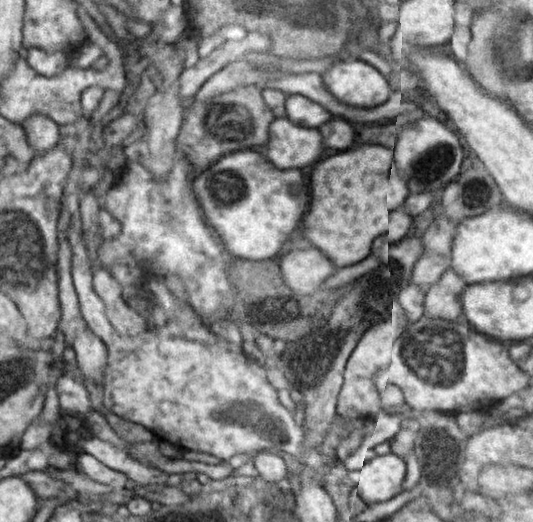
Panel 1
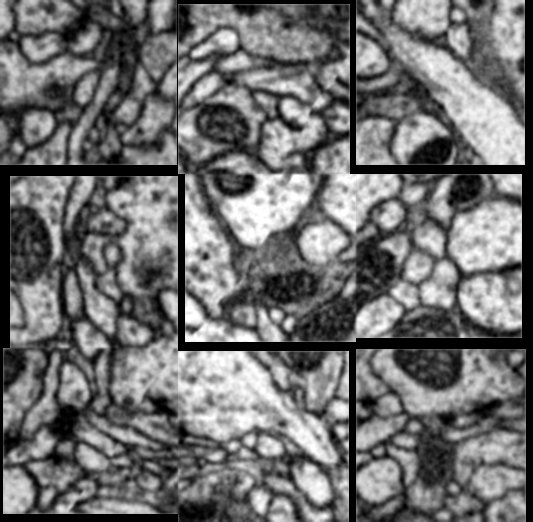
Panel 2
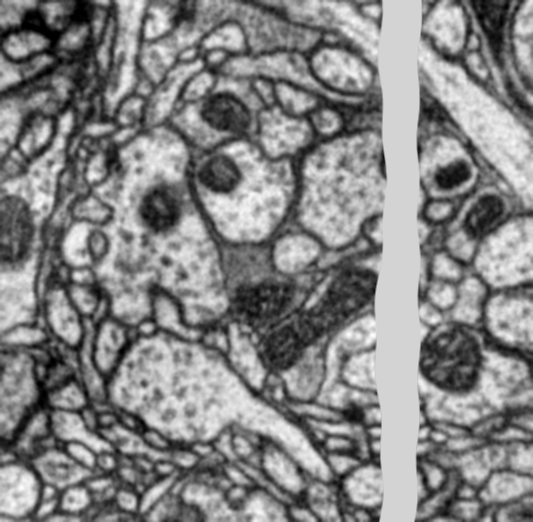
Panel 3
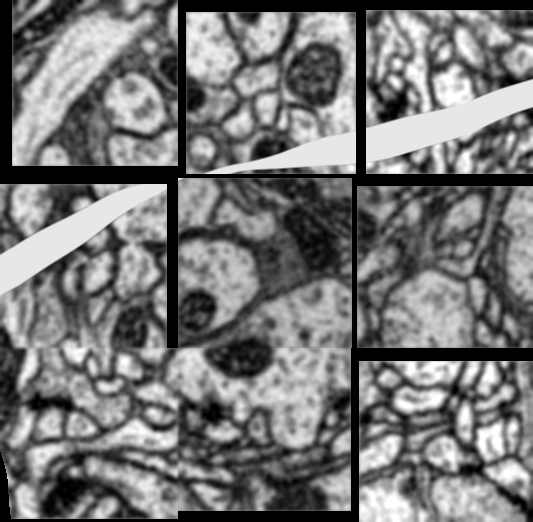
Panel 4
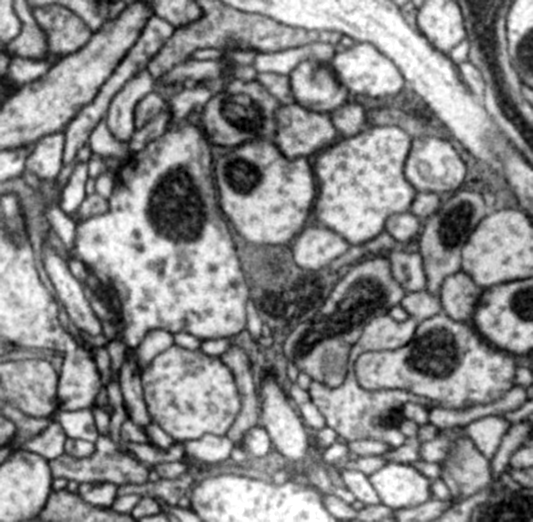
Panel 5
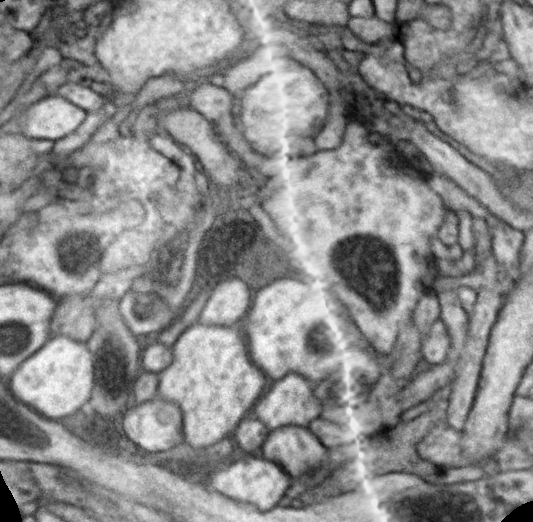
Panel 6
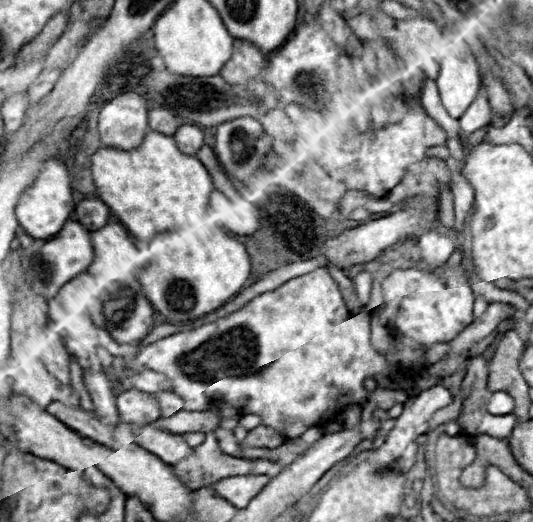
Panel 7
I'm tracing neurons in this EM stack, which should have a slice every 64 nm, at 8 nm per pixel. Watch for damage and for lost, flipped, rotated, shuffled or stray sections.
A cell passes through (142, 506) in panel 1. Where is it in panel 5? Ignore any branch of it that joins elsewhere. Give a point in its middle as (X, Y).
(148, 507)

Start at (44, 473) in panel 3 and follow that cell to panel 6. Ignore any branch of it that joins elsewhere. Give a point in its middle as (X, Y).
(329, 7)

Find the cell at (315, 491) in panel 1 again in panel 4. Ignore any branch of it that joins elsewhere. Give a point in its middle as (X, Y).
(460, 216)

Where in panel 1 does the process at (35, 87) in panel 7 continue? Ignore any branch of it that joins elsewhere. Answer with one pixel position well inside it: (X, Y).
(461, 40)

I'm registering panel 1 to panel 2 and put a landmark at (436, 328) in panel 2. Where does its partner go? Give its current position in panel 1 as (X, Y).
(444, 335)

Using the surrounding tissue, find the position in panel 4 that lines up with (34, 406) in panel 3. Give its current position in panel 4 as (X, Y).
(480, 482)

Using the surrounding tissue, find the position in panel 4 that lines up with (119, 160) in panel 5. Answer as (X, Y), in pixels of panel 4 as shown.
(208, 419)

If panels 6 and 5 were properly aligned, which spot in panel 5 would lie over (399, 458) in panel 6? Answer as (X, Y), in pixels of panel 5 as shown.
(228, 20)

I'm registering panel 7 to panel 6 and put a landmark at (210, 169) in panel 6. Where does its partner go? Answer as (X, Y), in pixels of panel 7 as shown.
(372, 227)

